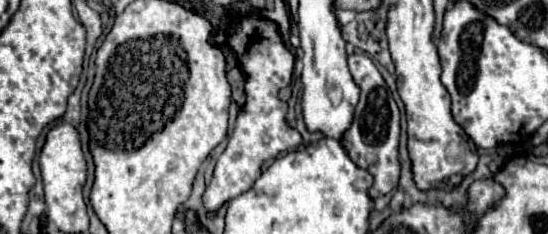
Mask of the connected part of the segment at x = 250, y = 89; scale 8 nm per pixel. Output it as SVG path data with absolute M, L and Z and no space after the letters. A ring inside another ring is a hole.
M256 16L236 20L234 24L228 24L224 20L220 30L216 32L214 40L216 40L216 44L228 42L230 48L236 52L236 56L242 64L242 70L246 70L246 106L236 118L234 134L228 140L226 150L218 158L210 186L206 186L206 192L202 196L204 208L210 218L216 216L218 210L228 200L232 200L252 188L252 184L262 174L260 170L266 160L276 158L280 152L302 144L302 136L286 124L288 104L278 98L280 88L288 86L292 80L294 56L284 46L274 22L256 18Z

